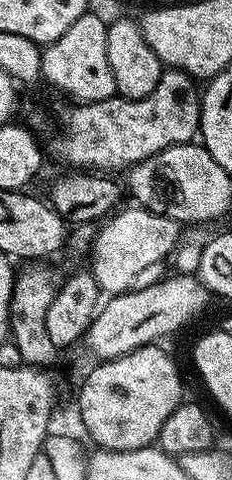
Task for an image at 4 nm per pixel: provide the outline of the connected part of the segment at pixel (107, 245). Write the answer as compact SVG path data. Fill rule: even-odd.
M140 206L132 207L120 209L100 225L89 252L93 277L108 295L132 291L137 284L135 278L164 259L166 261L180 240L181 226L176 220Z

